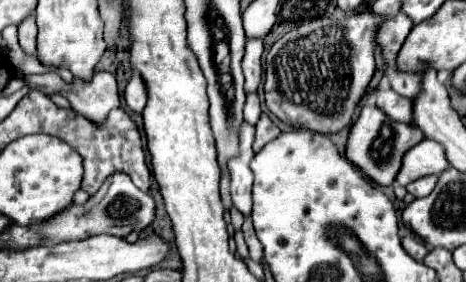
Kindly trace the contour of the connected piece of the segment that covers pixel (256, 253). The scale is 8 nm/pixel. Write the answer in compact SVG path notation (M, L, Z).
M244 217L244 225L242 225L242 231L244 231L244 239L246 239L246 245L250 249L250 257L254 261L262 261L264 253L262 253L262 245L254 233L254 227L252 227L252 219L250 217Z

